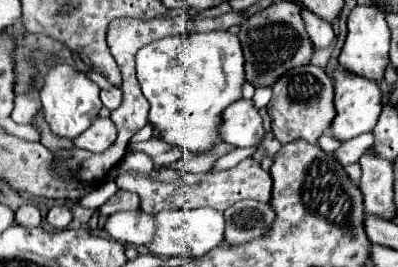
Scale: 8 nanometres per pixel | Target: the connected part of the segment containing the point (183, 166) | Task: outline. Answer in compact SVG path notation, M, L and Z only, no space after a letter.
M203 155L201 157L185 157L177 163L173 163L171 169L177 169L181 173L205 173L205 171L211 169L213 163L215 163L215 159L203 157Z

